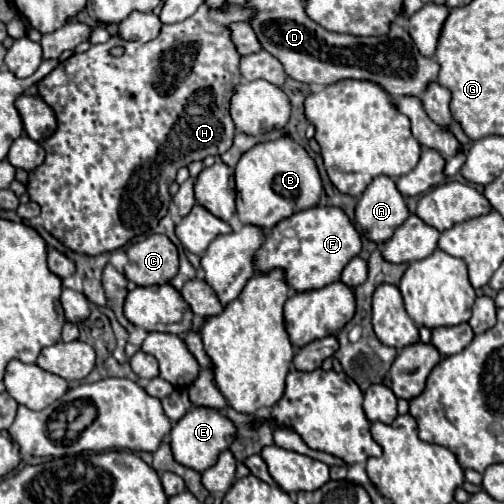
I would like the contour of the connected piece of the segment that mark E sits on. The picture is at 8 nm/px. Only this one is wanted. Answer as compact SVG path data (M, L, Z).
M194 406L186 412L186 416L182 420L178 420L178 424L174 426L174 430L170 432L170 446L172 446L172 454L174 458L198 472L204 472L208 468L212 468L212 464L216 464L220 452L228 450L230 444L236 440L236 426L230 418L226 418L220 410L214 408L206 408L206 406Z

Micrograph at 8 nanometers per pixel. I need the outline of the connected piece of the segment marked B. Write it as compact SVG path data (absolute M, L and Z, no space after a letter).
M282 136L272 142L260 142L242 154L236 164L236 192L240 220L270 230L288 216L316 206L322 194L322 180L308 152L290 136Z

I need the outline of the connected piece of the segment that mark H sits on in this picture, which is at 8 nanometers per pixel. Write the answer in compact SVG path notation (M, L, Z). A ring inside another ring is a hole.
M202 4L196 10L196 14L192 14L190 18L186 18L186 20L182 20L178 24L162 26L160 36L150 40L150 42L126 42L120 36L112 36L104 44L90 46L88 52L74 54L68 60L60 62L44 80L38 82L40 96L54 110L56 120L58 120L58 128L48 140L42 142L42 148L46 150L46 160L44 160L42 166L38 166L30 174L28 194L30 194L30 198L34 202L40 204L40 208L42 208L40 216L44 218L44 228L54 238L58 238L62 244L66 244L74 252L88 254L88 256L98 256L102 252L112 252L116 248L122 248L124 244L128 244L132 238L136 238L140 234L150 234L168 212L168 204L170 204L168 186L174 182L176 172L182 166L190 166L192 162L204 160L206 156L220 156L220 154L224 154L224 152L228 152L232 148L234 122L232 122L232 116L230 116L230 100L234 96L234 88L240 82L240 56L236 54L236 46L234 46L234 42L230 38L232 36L230 24L234 24L234 22L250 22L254 16L256 16L254 8L240 6L240 4L228 4L226 10L224 8L210 8L208 4ZM112 46L124 46L124 54L120 58L110 56L108 50Z

